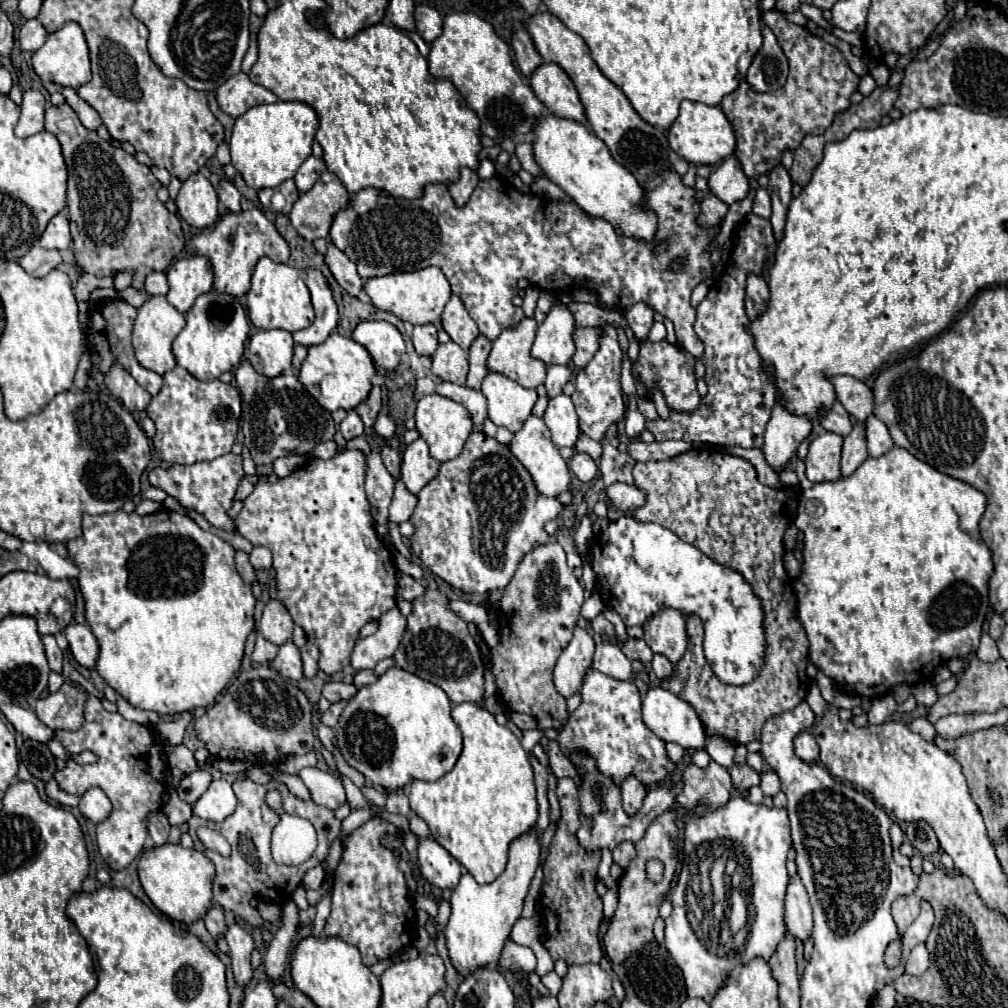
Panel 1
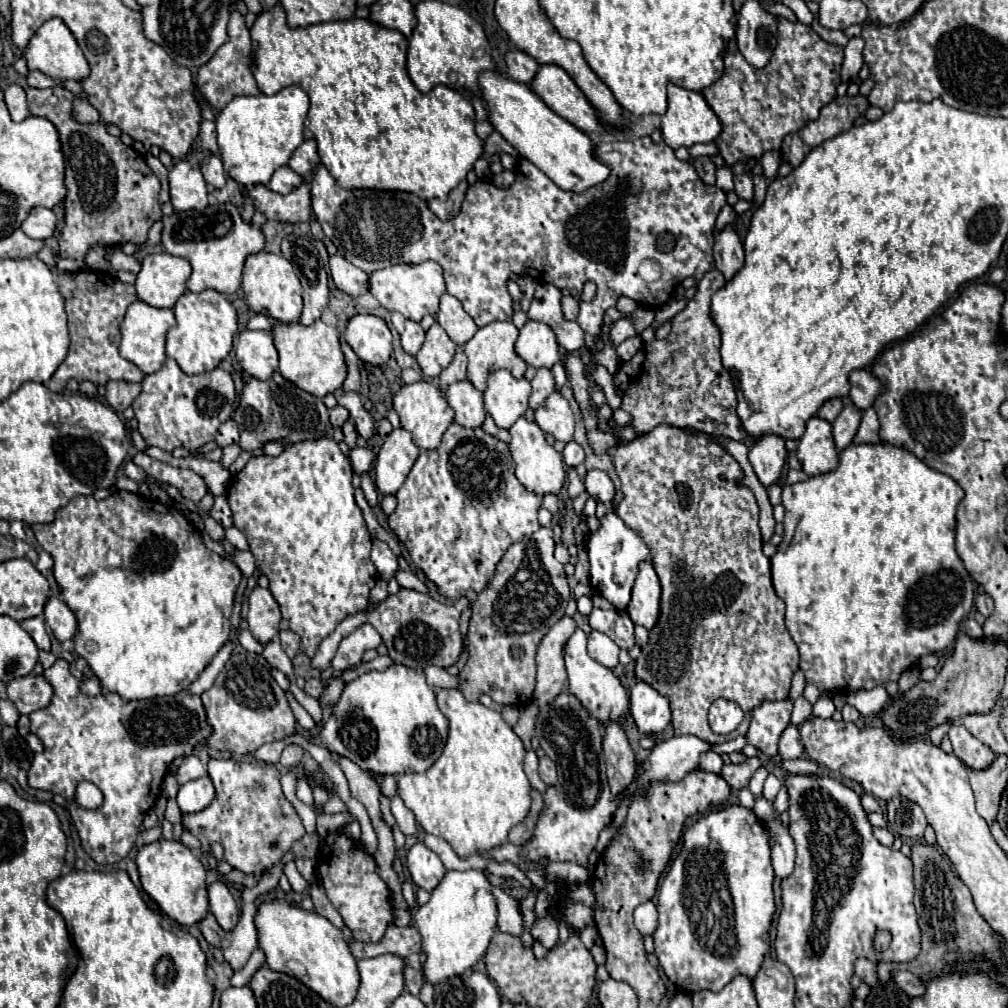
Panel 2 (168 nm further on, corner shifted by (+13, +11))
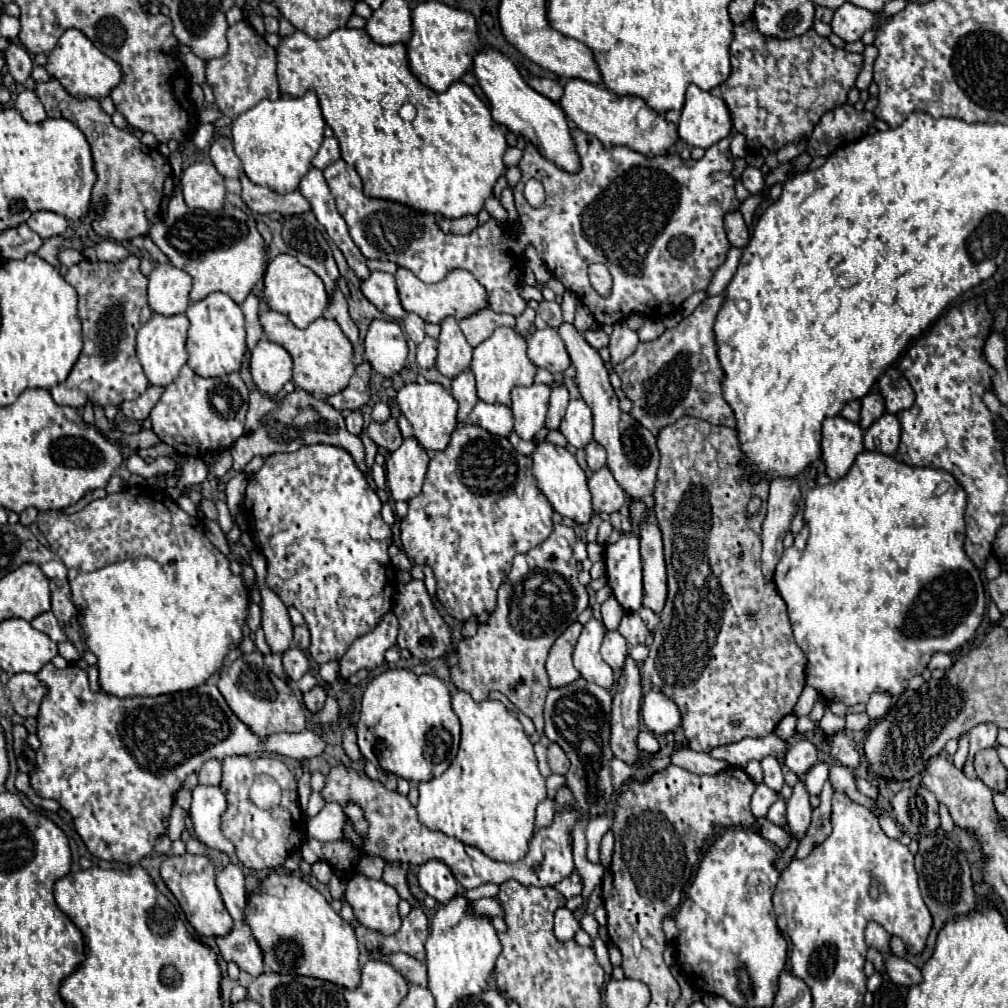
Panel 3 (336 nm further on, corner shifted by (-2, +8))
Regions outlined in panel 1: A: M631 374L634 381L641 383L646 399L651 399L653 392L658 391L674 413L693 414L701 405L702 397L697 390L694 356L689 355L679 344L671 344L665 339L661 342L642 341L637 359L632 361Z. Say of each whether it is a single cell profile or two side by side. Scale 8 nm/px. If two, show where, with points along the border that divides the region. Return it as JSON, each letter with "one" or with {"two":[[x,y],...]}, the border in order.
{"A":"one"}

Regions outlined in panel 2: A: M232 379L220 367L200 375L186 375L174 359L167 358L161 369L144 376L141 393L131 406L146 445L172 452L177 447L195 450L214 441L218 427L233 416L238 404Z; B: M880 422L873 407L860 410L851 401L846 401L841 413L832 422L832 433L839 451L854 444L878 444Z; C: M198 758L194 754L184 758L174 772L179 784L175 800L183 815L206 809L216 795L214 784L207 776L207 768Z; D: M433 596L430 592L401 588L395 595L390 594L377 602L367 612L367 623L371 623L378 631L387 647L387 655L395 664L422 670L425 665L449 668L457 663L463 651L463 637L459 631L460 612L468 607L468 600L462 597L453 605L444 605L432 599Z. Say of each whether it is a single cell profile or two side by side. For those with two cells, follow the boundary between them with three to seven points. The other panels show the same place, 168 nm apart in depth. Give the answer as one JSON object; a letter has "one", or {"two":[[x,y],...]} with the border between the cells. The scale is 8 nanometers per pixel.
{"A":"one","B":{"two":[[863,410],[853,436],[853,441]]},"C":{"two":[[206,776],[200,776],[179,786]]},"D":"one"}

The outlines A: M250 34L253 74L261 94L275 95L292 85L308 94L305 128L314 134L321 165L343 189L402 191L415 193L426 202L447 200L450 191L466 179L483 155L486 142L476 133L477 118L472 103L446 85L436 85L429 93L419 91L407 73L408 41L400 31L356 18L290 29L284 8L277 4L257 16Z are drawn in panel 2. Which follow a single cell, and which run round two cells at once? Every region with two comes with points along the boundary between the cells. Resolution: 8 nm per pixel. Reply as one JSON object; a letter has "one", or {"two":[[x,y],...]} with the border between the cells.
{"A":"one"}

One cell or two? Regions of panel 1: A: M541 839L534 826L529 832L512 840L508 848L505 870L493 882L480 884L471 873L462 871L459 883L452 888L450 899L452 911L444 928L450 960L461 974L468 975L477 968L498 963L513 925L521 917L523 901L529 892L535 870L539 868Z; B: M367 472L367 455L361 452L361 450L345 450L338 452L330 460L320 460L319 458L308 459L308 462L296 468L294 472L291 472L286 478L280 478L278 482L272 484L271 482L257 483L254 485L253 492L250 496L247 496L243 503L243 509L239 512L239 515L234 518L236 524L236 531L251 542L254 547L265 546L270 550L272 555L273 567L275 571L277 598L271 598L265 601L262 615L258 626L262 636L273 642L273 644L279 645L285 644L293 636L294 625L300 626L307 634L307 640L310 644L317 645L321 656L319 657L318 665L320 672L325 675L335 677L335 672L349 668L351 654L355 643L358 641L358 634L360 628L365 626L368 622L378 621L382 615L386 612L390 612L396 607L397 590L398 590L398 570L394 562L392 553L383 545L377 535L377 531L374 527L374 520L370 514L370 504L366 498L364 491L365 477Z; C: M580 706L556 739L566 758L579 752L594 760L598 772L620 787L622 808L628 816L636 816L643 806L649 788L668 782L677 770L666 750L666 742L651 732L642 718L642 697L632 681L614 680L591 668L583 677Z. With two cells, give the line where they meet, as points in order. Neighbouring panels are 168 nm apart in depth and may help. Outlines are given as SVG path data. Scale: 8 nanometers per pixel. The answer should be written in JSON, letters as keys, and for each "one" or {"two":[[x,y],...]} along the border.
{"A":"one","B":{"two":[[278,597],[288,611],[294,624]]},"C":{"two":[[620,787],[620,784],[629,775],[632,775],[647,789]]}}

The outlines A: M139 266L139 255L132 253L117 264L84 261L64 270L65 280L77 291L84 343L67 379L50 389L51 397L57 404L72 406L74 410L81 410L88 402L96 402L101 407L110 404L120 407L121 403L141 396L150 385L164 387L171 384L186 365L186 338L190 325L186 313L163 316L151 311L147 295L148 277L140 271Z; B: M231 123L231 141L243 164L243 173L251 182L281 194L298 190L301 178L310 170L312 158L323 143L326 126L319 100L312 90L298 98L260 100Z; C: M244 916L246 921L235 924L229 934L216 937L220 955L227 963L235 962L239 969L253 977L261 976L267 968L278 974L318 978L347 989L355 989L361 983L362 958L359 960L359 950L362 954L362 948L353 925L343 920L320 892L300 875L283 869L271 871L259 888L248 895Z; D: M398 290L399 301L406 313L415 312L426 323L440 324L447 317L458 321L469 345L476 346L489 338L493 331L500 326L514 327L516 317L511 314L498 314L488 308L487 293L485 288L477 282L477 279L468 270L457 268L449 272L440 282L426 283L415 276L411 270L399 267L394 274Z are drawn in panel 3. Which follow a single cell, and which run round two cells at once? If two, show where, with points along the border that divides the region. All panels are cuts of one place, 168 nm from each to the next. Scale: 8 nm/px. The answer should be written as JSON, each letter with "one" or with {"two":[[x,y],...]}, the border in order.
{"A":{"two":[[154,313],[136,332],[134,345],[136,358],[150,384]]},"B":"one","C":{"two":[[246,920],[262,952],[263,962],[266,967]]},"D":{"two":[[487,307],[481,307],[457,320]]}}

